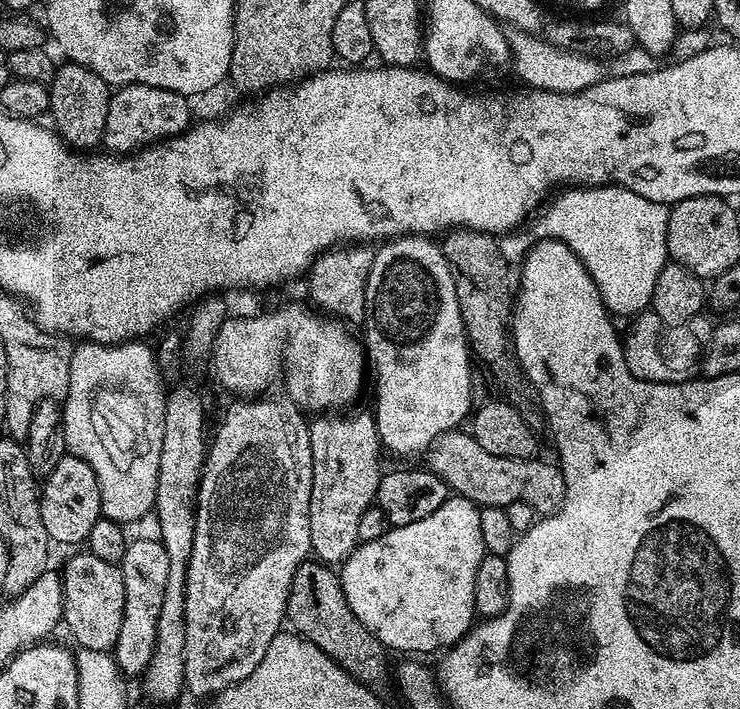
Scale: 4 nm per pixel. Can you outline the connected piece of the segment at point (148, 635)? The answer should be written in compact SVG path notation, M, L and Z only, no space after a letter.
M144 536L141 540L129 539L126 554L121 558L119 565L124 583L124 613L122 614L122 630L118 630L118 642L114 649L116 664L125 677L143 677L146 666L154 654L156 635L158 634L158 616L162 614L162 598L166 595L166 582L170 578L170 557L166 555L166 546L158 538L152 540Z

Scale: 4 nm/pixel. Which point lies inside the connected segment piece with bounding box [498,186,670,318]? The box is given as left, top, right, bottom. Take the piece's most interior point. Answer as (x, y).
(622, 239)

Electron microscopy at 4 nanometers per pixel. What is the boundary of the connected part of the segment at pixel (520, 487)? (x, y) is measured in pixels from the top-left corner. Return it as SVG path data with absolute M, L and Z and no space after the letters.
M457 430L442 434L426 453L427 471L447 482L457 496L465 496L478 506L507 508L510 502L526 502L537 514L555 512L566 494L566 482L562 470L555 464L547 464L541 458L502 458L482 450L467 431Z

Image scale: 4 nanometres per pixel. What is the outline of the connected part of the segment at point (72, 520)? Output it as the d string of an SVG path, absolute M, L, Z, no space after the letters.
M64 455L62 462L58 462L43 481L39 494L42 526L46 526L46 534L53 545L83 545L90 530L94 530L94 522L102 518L98 478L94 478L94 470L90 470L90 466L77 456Z

